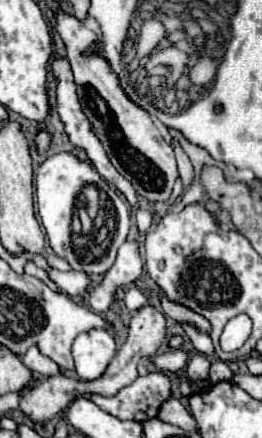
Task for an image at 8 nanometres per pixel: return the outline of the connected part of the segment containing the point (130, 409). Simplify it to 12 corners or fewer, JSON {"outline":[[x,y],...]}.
{"outline":[[164,373],[90,399],[120,419],[146,421],[170,397]]}

